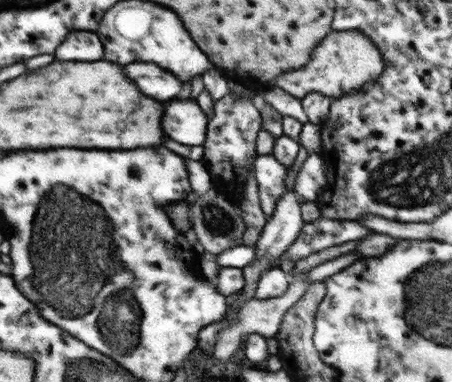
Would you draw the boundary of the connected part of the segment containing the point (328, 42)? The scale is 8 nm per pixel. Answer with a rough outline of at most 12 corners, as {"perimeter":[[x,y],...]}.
{"perimeter":[[332,31],[274,84],[301,99],[361,92],[384,72],[375,43]]}

